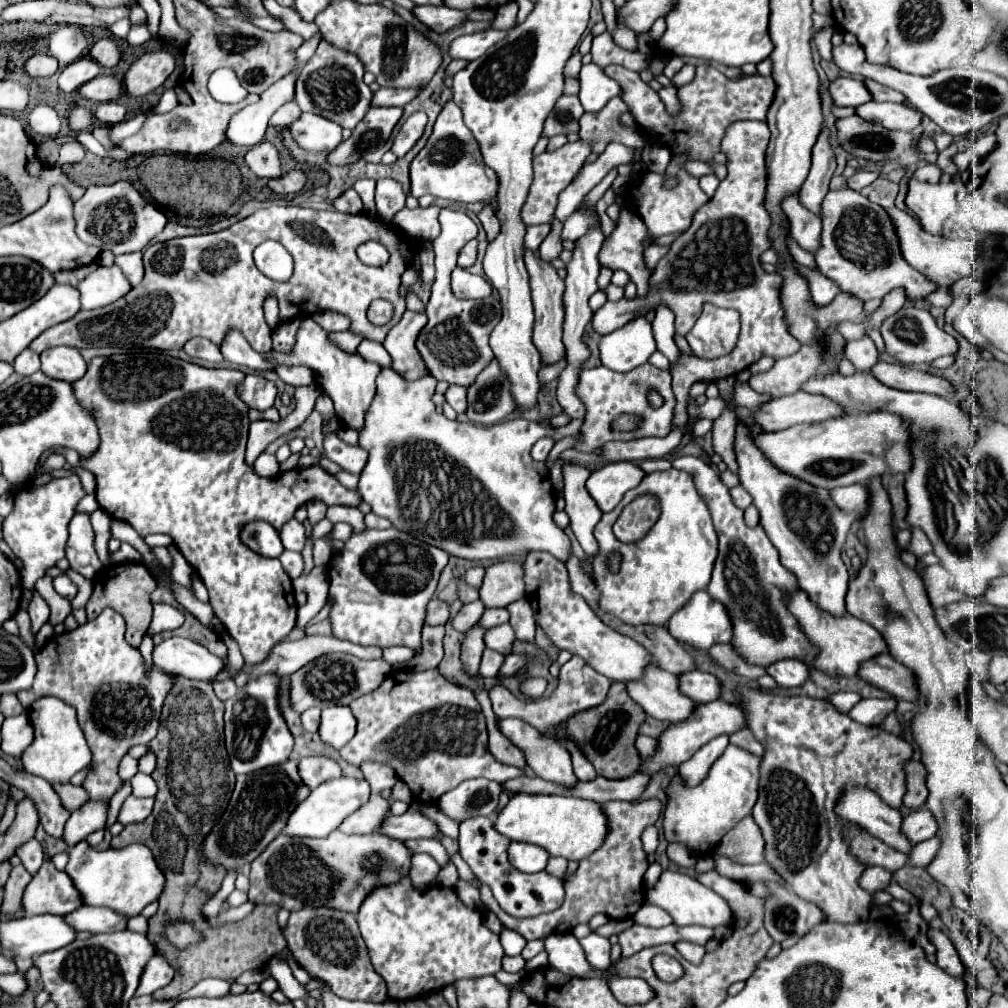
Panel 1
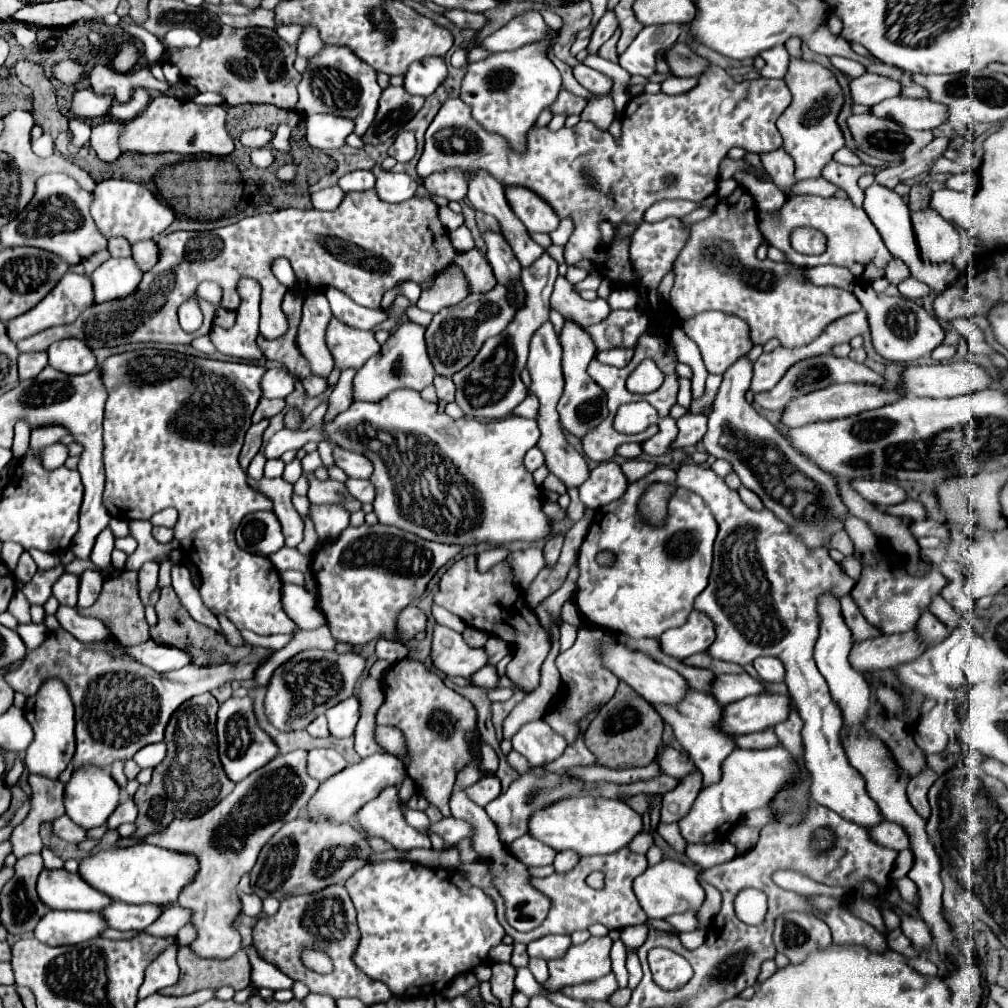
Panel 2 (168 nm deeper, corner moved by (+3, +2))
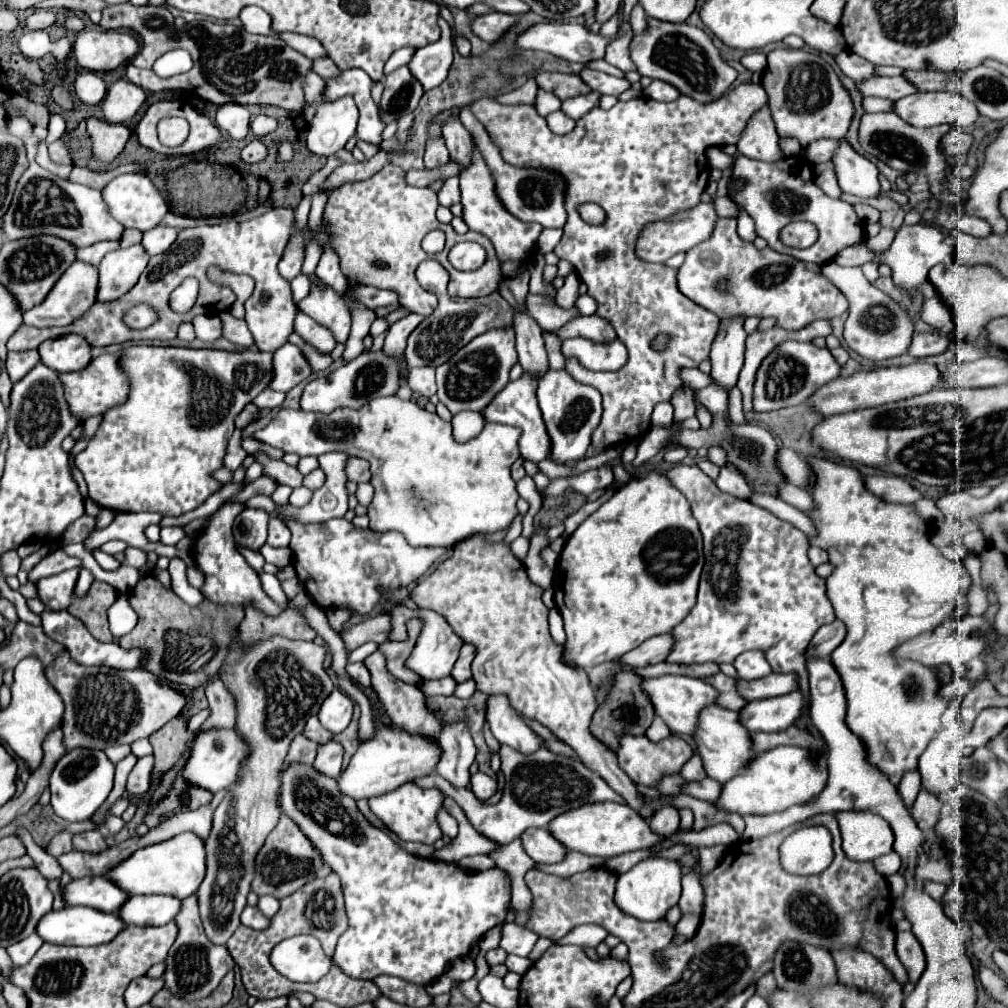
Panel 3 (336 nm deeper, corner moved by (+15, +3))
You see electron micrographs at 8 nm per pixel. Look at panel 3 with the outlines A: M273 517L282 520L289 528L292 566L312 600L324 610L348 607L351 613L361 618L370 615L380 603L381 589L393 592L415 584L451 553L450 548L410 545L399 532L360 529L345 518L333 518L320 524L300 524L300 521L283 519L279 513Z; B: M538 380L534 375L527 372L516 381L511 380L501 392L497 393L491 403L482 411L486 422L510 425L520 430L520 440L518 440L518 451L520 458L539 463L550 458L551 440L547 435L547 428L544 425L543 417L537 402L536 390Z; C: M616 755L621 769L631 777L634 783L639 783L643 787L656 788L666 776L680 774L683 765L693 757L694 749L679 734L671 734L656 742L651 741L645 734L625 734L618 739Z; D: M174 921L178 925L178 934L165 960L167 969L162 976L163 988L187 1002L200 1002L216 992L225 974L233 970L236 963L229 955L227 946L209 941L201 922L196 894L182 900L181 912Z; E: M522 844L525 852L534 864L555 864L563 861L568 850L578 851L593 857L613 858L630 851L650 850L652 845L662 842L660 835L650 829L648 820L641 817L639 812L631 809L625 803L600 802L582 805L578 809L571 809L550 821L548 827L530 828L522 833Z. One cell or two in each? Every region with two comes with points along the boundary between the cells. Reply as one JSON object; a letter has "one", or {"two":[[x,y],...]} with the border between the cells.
{"A":"one","B":"one","C":"one","D":"one","E":{"two":[[548,827],[551,834],[567,850]]}}

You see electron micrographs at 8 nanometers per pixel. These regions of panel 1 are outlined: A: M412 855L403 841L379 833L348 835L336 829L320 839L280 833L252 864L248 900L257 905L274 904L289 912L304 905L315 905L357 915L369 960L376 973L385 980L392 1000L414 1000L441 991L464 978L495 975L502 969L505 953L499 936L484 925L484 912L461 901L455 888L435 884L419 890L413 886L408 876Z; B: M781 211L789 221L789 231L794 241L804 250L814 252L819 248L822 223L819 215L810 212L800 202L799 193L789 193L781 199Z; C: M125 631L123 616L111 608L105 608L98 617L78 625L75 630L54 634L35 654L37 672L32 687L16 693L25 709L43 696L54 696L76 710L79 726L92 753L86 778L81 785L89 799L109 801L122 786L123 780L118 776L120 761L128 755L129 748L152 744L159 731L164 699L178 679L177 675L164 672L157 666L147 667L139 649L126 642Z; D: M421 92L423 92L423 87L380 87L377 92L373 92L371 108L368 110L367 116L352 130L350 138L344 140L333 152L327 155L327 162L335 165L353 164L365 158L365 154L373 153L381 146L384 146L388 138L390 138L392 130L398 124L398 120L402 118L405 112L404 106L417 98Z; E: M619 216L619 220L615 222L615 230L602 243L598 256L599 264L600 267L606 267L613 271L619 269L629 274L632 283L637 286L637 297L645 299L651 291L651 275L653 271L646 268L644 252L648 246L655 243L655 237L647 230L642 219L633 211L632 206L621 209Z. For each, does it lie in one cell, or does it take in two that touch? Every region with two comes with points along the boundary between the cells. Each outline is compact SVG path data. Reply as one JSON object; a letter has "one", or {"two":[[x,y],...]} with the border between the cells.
{"A":{"two":[[407,875],[403,874],[392,883],[374,887],[363,898],[357,914]]},"B":"one","C":"one","D":{"two":[[371,107],[387,106],[403,107]]},"E":"one"}

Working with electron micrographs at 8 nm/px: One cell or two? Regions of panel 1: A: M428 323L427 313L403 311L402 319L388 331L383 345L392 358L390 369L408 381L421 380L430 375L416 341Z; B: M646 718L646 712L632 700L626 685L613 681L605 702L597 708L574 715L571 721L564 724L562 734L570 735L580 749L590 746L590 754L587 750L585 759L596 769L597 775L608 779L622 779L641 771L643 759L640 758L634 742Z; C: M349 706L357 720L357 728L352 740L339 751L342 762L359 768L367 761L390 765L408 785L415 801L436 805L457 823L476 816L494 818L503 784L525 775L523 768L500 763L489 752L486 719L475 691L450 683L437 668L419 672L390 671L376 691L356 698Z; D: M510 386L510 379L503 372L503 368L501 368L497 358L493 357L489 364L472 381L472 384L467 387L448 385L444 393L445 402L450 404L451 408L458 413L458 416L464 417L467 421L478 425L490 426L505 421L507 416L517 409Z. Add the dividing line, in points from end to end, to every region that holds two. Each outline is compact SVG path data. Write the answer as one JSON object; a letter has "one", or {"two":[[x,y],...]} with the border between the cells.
{"A":"one","B":"one","C":{"two":[[502,784],[486,777],[468,778],[446,791],[437,800],[436,805]]},"D":{"two":[[467,387],[466,402],[464,416]]}}

